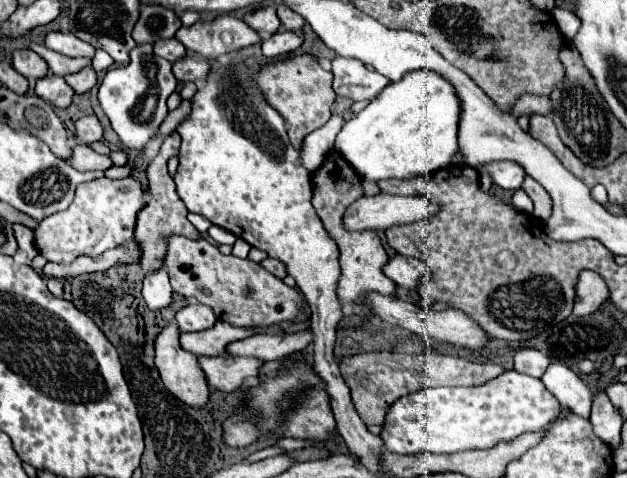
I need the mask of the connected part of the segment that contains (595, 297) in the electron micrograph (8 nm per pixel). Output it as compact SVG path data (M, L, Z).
M591 270L580 272L577 289L575 289L575 309L573 315L591 315L599 309L599 305L609 297L609 289L603 278Z

